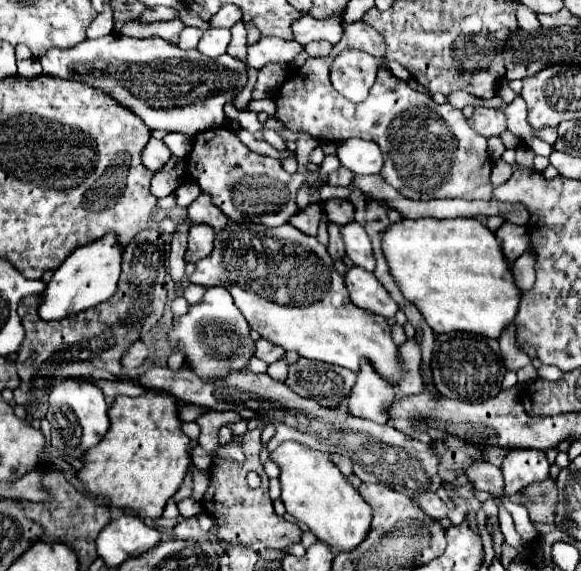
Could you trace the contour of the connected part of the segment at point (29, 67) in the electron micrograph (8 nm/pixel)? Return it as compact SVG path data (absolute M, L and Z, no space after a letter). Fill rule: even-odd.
M27 59L27 61L17 61L17 69L21 77L35 77L41 75L41 63L37 59Z

